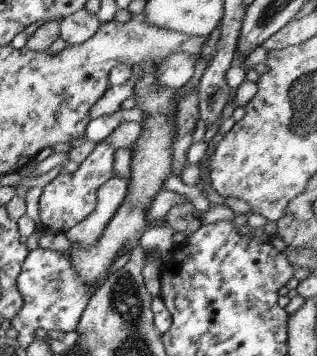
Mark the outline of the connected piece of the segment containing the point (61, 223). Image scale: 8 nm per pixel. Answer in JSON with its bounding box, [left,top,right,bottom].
[39,140,114,234]

